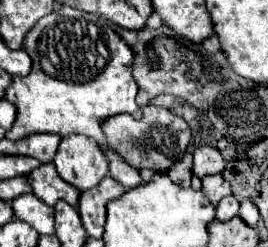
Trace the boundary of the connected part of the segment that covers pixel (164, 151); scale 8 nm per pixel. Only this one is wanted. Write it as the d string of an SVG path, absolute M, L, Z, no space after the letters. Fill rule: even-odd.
M144 106L142 108L142 118L136 120L128 114L116 114L106 120L102 120L102 132L108 138L108 148L116 152L120 158L124 158L126 164L132 164L136 170L150 168L156 172L166 172L172 164L176 164L188 148L190 142L190 128L188 124L172 114L170 110L162 106Z

